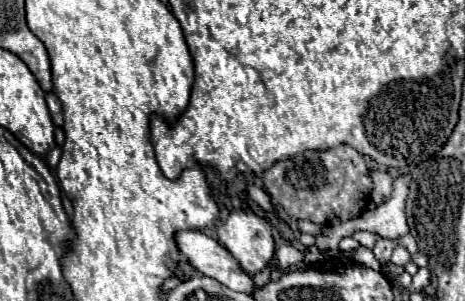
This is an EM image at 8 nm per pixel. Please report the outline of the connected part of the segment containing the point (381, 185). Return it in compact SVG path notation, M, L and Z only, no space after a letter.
M371 172L373 176L373 192L371 192L371 198L379 204L383 204L389 194L391 194L391 184L393 184L393 178L389 174L381 174L381 172Z

